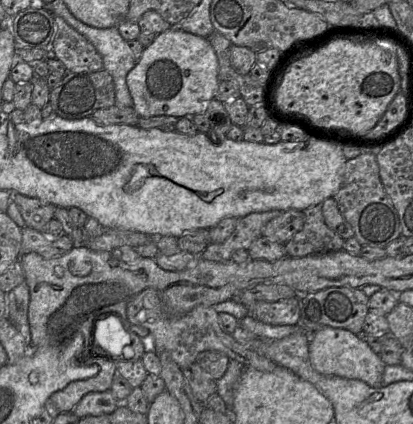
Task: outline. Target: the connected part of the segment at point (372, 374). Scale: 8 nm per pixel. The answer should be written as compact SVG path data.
M323 327L311 334L309 360L313 369L321 375L357 379L371 387L381 386L386 366L360 335L333 327Z

